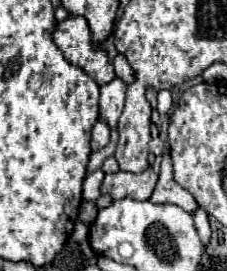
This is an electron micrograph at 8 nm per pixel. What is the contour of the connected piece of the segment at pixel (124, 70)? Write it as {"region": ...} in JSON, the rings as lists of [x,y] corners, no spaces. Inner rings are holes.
{"region":[[[118,53],[116,57],[114,57],[114,61],[112,61],[112,65],[114,65],[114,71],[116,71],[116,75],[122,79],[127,84],[131,84],[134,78],[134,72],[128,61],[126,61],[126,57],[122,55],[122,53]]]}

